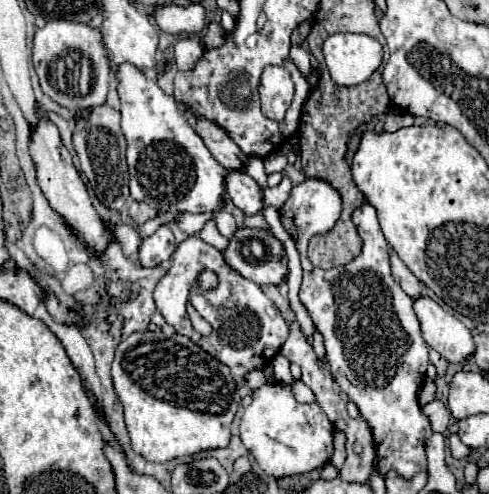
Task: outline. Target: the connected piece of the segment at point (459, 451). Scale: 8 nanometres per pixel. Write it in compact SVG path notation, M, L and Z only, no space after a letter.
M449 435L449 445L451 445L451 455L453 455L455 459L465 459L465 457L471 453L471 449L465 447L465 445L459 441L457 435Z

